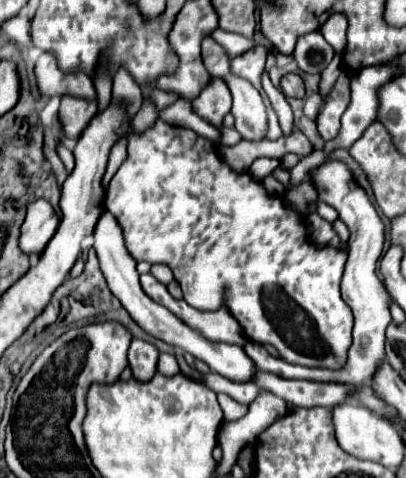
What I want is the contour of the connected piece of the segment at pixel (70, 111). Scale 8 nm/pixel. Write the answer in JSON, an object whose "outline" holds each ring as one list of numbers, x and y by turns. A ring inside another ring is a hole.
{"outline":[[69,95,61,99,59,117,63,123,63,131,69,139,77,139,83,129,89,125,91,117,97,113,97,101,87,103,87,99,71,99]]}

